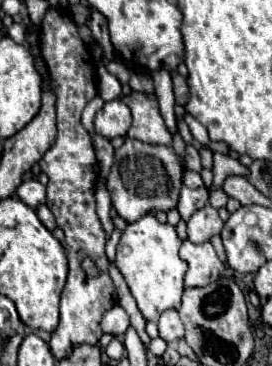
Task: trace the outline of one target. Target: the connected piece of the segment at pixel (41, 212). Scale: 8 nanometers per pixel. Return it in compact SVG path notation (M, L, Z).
M39 205L35 211L37 211L37 217L43 221L43 225L47 225L47 229L53 231L57 227L55 219L53 219L53 213L47 209L47 205Z

